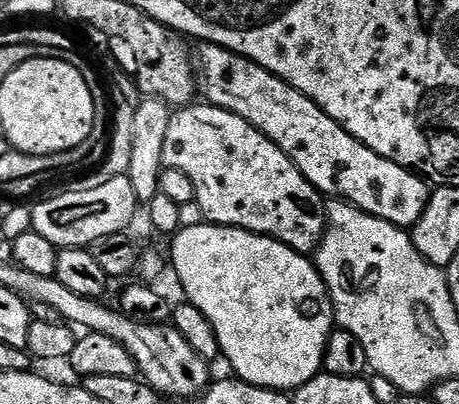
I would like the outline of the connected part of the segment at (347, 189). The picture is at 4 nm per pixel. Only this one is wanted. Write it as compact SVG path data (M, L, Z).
M204 43L200 48L203 49L197 52L197 76L201 81L202 95L203 92L207 95L204 96L206 103L229 110L245 118L245 122L249 122L257 130L261 130L261 134L272 140L324 197L346 200L348 204L367 212L370 216L396 224L404 230L415 227L432 194L432 189L424 177L369 150L369 146L365 146L357 138L353 138L353 134L349 134L337 122L333 122L333 118L329 118L329 114L325 114L321 106L317 106L308 96L286 84L280 76L274 76L272 72L252 60L246 60L244 56L216 44Z

